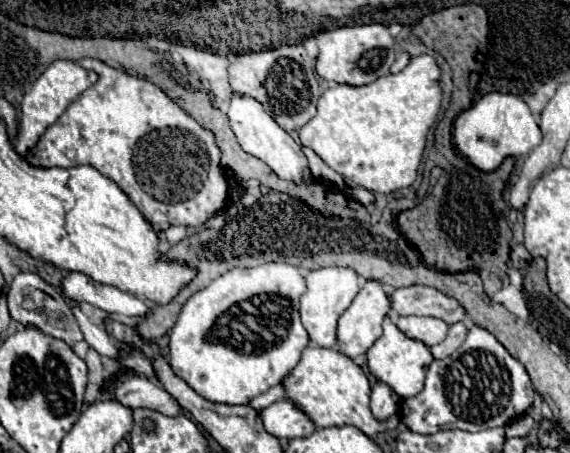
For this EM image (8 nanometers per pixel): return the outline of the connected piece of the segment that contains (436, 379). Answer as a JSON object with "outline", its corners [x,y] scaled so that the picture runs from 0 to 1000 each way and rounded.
{"outline":[[[830,722],[809,770],[819,770],[819,779],[774,797],[763,792],[749,815],[746,859],[707,885],[704,929],[721,951],[739,960],[767,956],[767,943],[847,951],[889,938],[932,898],[939,863],[921,810],[854,726]]]}

